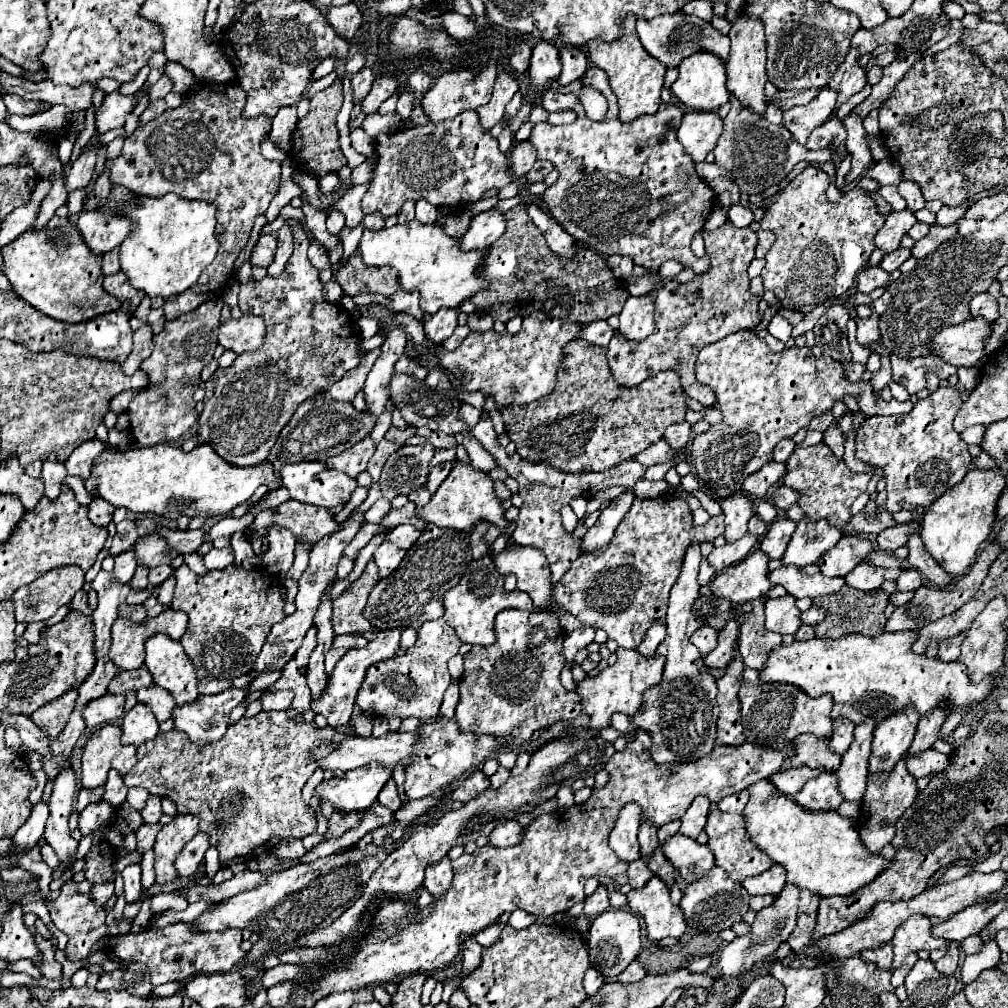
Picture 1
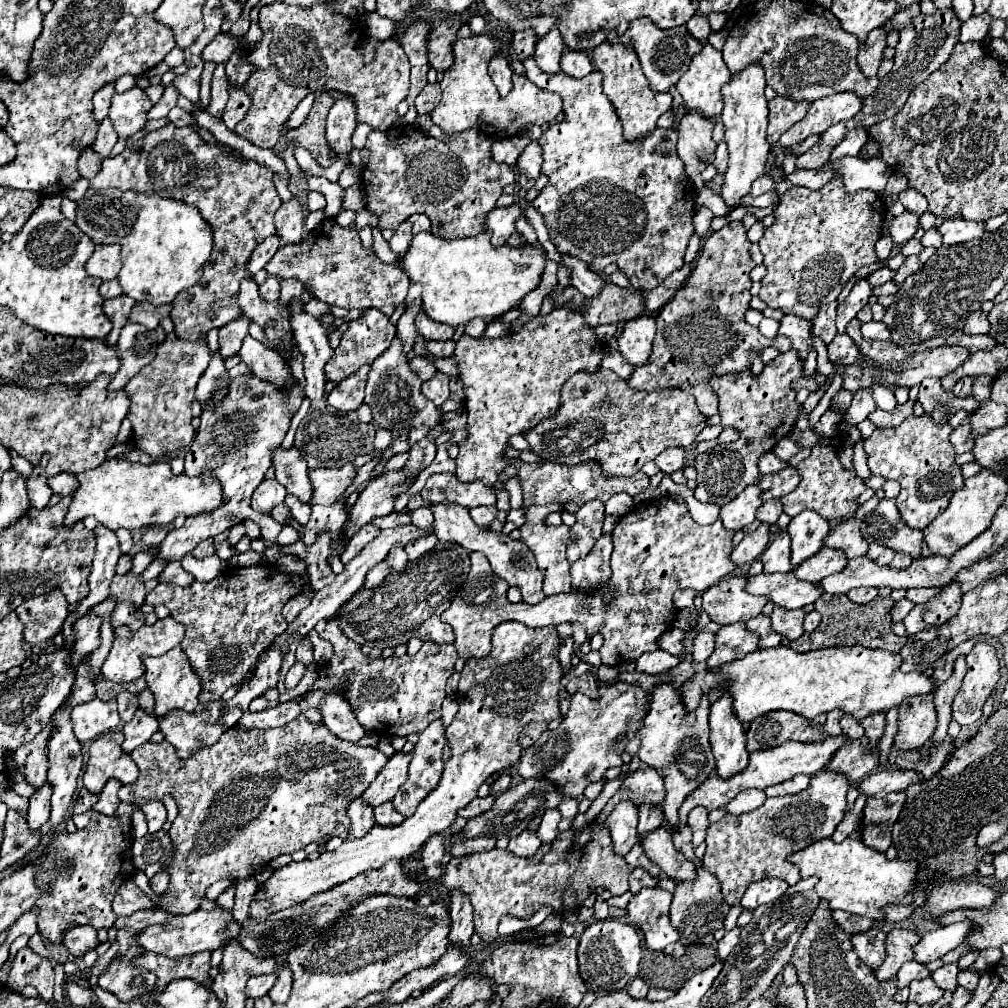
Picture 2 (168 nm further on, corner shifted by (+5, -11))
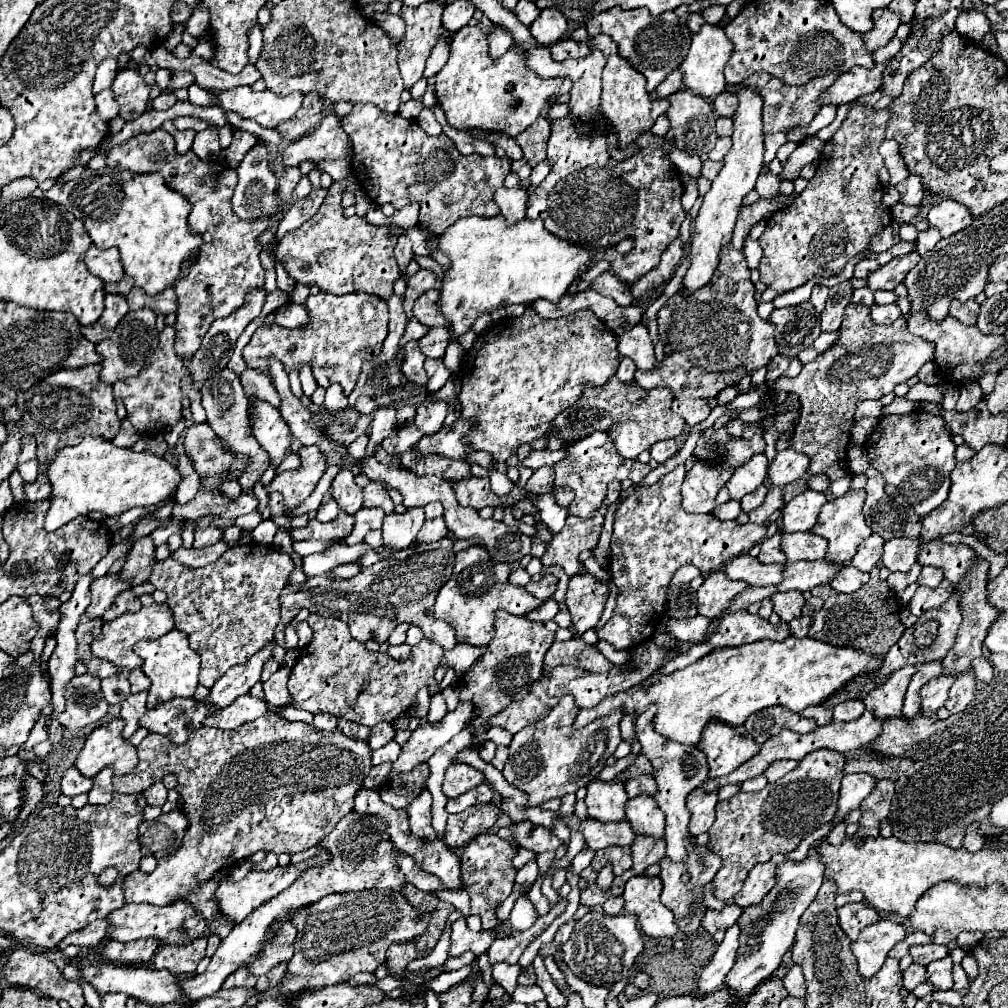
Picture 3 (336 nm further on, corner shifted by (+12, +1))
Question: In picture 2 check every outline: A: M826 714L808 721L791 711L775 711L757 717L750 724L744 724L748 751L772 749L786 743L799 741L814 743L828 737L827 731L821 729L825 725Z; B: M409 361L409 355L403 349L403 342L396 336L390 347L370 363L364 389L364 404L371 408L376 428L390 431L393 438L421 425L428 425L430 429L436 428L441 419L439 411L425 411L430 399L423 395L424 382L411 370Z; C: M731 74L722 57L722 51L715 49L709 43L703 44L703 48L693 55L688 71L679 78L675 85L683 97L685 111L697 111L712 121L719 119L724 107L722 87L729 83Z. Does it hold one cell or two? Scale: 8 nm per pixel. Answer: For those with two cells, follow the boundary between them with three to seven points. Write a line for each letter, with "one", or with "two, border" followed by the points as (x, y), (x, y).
A: one
B: one
C: one

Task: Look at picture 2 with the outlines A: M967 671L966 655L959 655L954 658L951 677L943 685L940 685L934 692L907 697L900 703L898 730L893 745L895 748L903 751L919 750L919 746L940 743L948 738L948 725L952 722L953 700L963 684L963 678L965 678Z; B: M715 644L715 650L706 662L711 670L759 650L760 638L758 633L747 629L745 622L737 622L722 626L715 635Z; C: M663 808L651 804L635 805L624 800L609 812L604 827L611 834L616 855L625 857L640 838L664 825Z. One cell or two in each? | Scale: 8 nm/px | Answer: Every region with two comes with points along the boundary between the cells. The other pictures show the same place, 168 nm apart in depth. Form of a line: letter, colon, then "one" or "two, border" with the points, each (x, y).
A: two, border (934, 692), (933, 701), (937, 723), (929, 737), (929, 742)
B: one
C: two, border (638, 806), (636, 829), (639, 838)

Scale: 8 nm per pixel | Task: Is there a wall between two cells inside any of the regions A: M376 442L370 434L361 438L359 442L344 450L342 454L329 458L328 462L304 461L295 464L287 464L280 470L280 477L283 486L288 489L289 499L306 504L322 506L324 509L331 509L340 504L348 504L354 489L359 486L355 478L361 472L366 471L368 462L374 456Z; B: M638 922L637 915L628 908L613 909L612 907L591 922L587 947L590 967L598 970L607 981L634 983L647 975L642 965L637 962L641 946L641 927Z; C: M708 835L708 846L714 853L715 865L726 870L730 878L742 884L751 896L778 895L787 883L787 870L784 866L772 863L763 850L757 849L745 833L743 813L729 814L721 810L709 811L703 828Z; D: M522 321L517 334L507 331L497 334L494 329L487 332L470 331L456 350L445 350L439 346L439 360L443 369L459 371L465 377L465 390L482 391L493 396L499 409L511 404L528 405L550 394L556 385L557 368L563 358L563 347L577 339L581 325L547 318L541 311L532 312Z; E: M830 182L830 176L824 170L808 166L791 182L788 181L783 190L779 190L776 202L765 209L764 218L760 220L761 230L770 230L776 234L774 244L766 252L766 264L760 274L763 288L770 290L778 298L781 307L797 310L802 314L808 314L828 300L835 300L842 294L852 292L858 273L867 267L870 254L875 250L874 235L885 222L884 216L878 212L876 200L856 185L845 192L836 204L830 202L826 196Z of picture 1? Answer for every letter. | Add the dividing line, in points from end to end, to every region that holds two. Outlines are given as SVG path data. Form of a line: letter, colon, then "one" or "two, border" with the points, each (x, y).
A: two, border (325, 463), (331, 470), (344, 471), (354, 478)
B: two, border (636, 959), (634, 958), (616, 979)
C: two, border (773, 864), (756, 875), (747, 877), (741, 883)
D: one
E: one

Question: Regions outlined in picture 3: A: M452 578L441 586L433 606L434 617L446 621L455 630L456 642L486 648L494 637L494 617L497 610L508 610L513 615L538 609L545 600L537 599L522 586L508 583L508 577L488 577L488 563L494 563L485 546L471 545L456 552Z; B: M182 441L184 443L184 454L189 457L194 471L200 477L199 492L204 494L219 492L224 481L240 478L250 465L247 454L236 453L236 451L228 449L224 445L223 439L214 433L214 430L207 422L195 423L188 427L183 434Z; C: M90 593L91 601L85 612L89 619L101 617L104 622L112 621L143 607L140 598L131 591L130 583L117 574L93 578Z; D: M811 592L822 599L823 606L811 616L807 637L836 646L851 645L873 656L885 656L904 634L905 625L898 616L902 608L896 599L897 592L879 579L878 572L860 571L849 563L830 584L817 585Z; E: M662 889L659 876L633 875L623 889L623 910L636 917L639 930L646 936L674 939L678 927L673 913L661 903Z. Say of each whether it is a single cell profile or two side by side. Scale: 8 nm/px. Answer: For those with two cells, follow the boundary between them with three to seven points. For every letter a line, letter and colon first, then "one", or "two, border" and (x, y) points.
A: one
B: one
C: two, border (130, 589), (128, 588), (121, 592), (101, 617)
D: two, border (872, 573), (866, 583), (851, 593), (839, 592), (830, 584)
E: one

